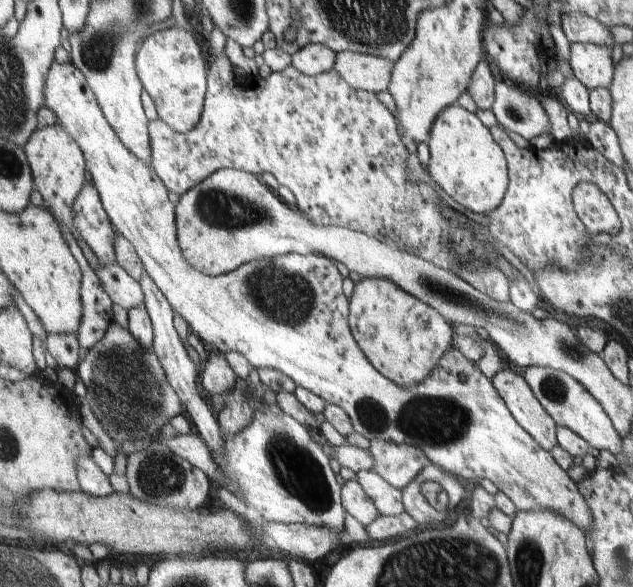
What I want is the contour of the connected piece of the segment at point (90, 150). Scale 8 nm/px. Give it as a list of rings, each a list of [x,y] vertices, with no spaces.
[[[54,61],[45,74],[44,98],[44,106],[38,111],[38,127],[46,128],[57,124],[79,144],[88,166],[89,181],[91,181],[92,185],[95,186],[95,189],[99,192],[99,197],[101,198],[105,211],[108,213],[109,219],[112,221],[112,225],[126,238],[129,238],[129,241],[136,247],[137,253],[143,260],[147,273],[164,293],[164,296],[172,305],[174,312],[184,318],[189,325],[189,331],[195,332],[202,340],[205,340],[207,345],[211,345],[213,348],[221,349],[221,351],[225,353],[237,351],[246,355],[257,369],[278,369],[282,371],[284,375],[292,377],[293,381],[295,381],[298,386],[320,395],[329,404],[342,407],[352,417],[354,431],[364,436],[369,441],[379,437],[381,440],[395,441],[398,444],[413,444],[414,446],[420,447],[429,456],[433,464],[444,467],[448,472],[455,474],[461,479],[466,479],[476,484],[483,478],[493,481],[497,489],[501,492],[505,492],[513,500],[513,503],[515,503],[519,510],[550,509],[561,512],[564,516],[573,520],[580,528],[583,528],[588,535],[588,539],[591,541],[594,526],[593,514],[587,500],[578,487],[578,483],[575,483],[575,480],[565,471],[565,468],[562,468],[561,464],[557,463],[557,460],[551,455],[550,451],[547,451],[528,431],[525,431],[524,427],[521,427],[516,416],[512,414],[512,411],[508,408],[508,404],[501,397],[500,392],[497,391],[496,384],[492,381],[492,378],[487,377],[487,375],[481,371],[481,368],[475,365],[475,362],[467,359],[467,357],[461,353],[460,349],[452,345],[446,351],[444,357],[440,359],[437,367],[432,371],[431,377],[421,383],[413,384],[412,386],[404,386],[403,384],[398,384],[389,376],[383,375],[383,373],[373,365],[368,355],[365,355],[365,352],[360,348],[360,344],[357,343],[353,335],[352,327],[350,326],[350,297],[347,297],[345,291],[343,291],[343,275],[341,275],[341,271],[339,271],[339,267],[337,267],[337,260],[330,258],[328,255],[318,253],[303,255],[291,252],[290,254],[282,256],[257,258],[244,263],[235,271],[218,276],[205,275],[202,271],[195,269],[188,260],[185,259],[183,250],[179,245],[176,205],[173,204],[171,197],[169,197],[168,187],[161,179],[161,176],[155,171],[155,168],[150,166],[150,163],[139,159],[137,155],[121,141],[121,138],[105,117],[104,111],[101,109],[100,103],[97,101],[96,95],[93,93],[93,88],[89,85],[85,74],[72,61],[67,63]]]

